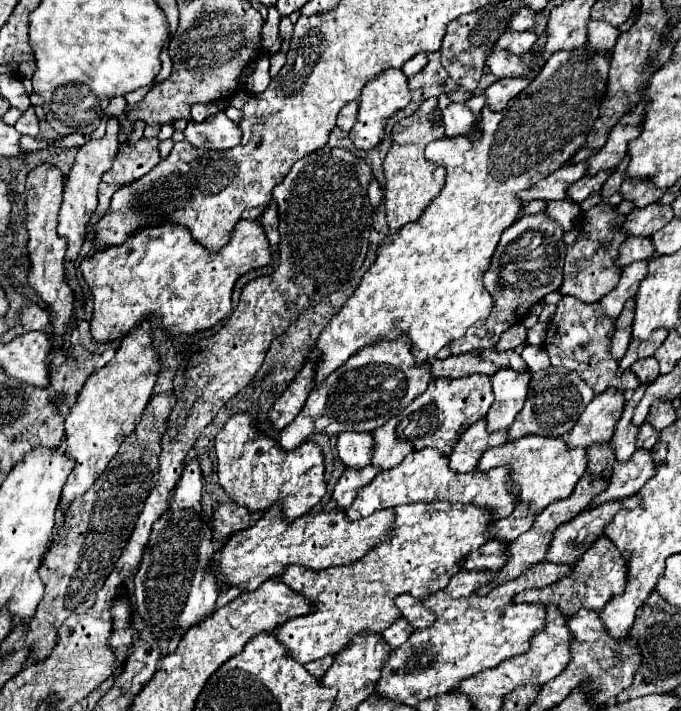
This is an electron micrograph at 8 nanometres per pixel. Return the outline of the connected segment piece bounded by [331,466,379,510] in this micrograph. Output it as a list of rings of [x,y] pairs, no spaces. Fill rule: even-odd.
[[[365,466],[359,470],[345,470],[343,476],[339,478],[335,490],[333,490],[331,504],[337,510],[347,510],[351,506],[355,494],[357,494],[357,490],[361,486],[369,484],[377,474],[379,474],[379,468],[375,468],[375,466]]]

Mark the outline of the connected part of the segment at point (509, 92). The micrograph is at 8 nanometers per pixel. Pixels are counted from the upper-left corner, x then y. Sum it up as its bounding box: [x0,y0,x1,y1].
[483,70,537,112]

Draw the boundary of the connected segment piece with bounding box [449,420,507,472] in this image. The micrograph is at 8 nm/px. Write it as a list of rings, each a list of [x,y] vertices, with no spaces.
[[[479,420],[457,440],[453,452],[449,454],[449,468],[453,472],[471,472],[487,448],[503,446],[505,442],[507,432],[487,432],[485,420]]]

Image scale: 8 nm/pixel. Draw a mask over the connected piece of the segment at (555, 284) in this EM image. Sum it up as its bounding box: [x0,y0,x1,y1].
[449,212,565,356]

